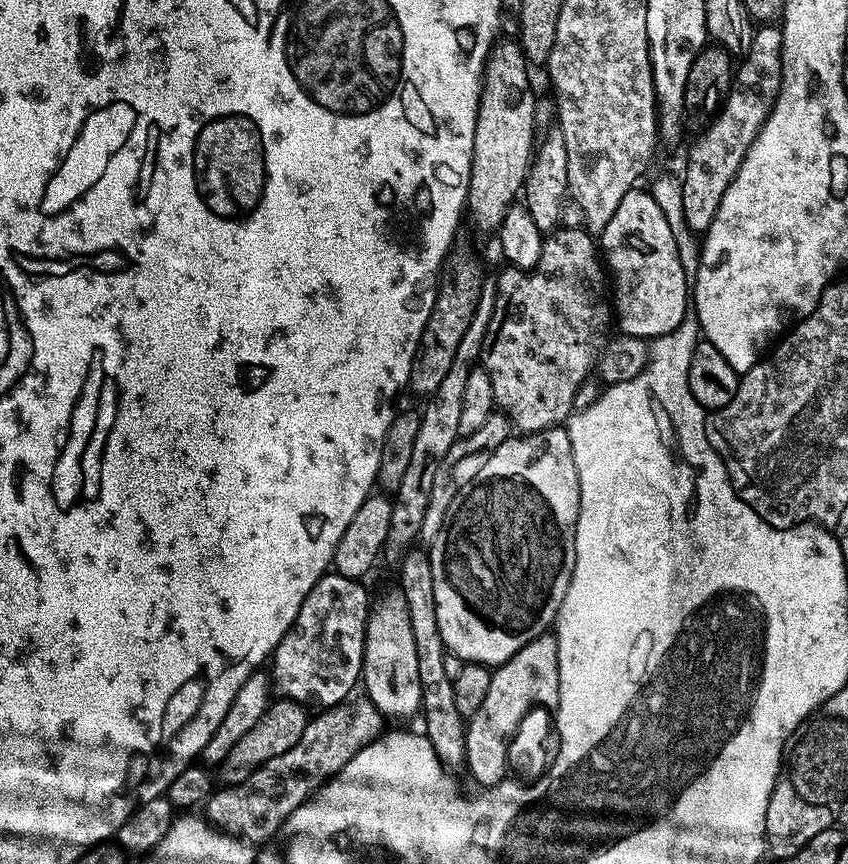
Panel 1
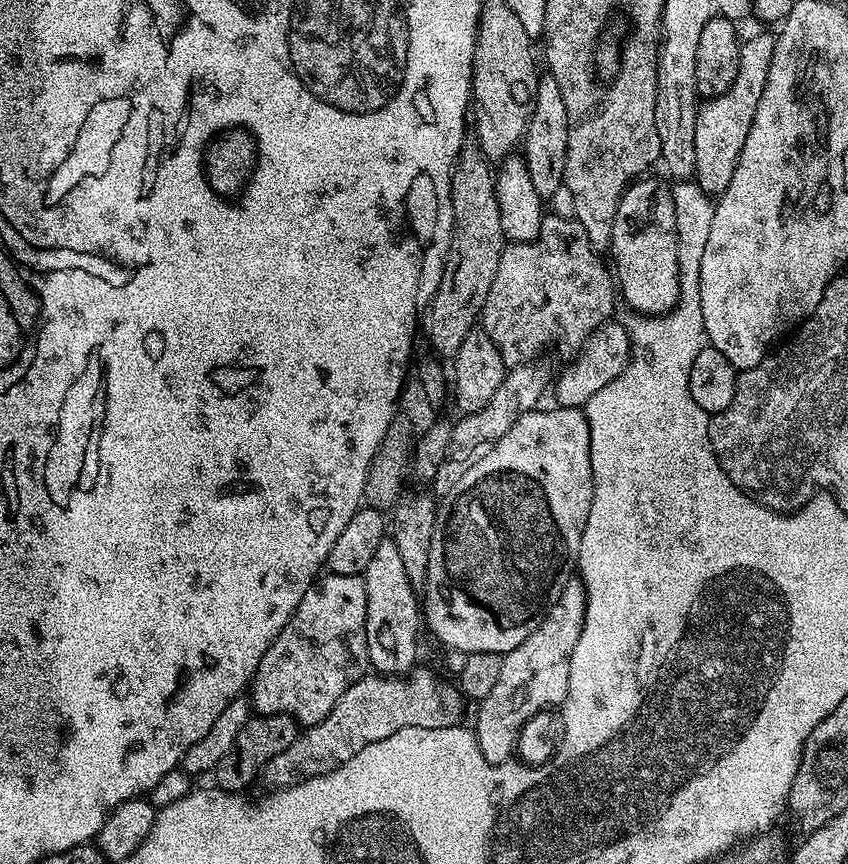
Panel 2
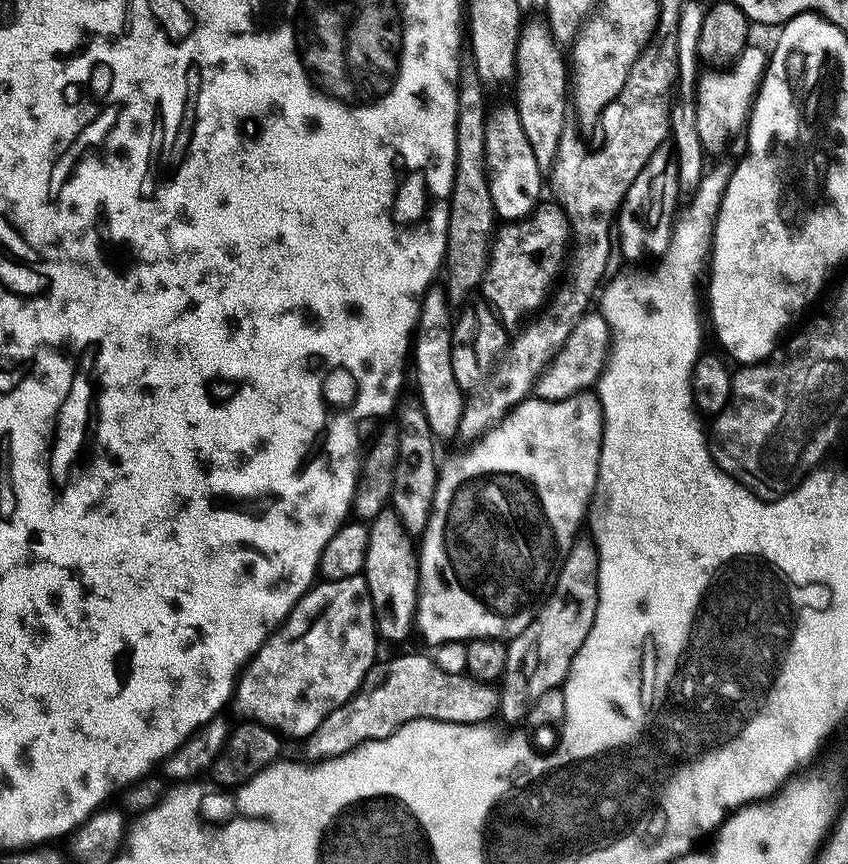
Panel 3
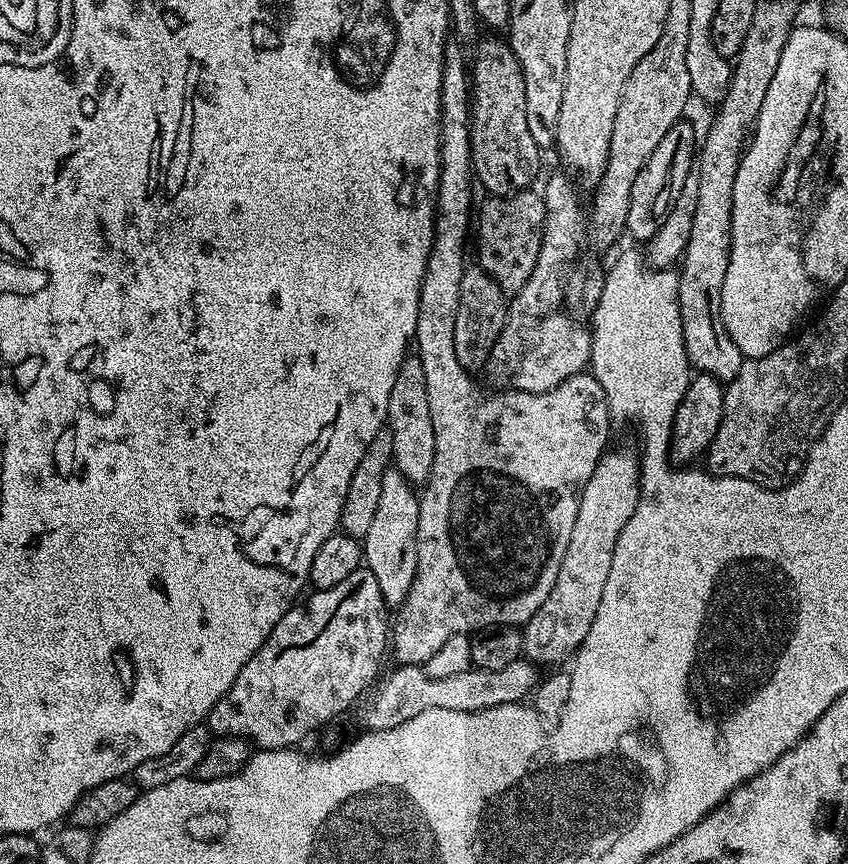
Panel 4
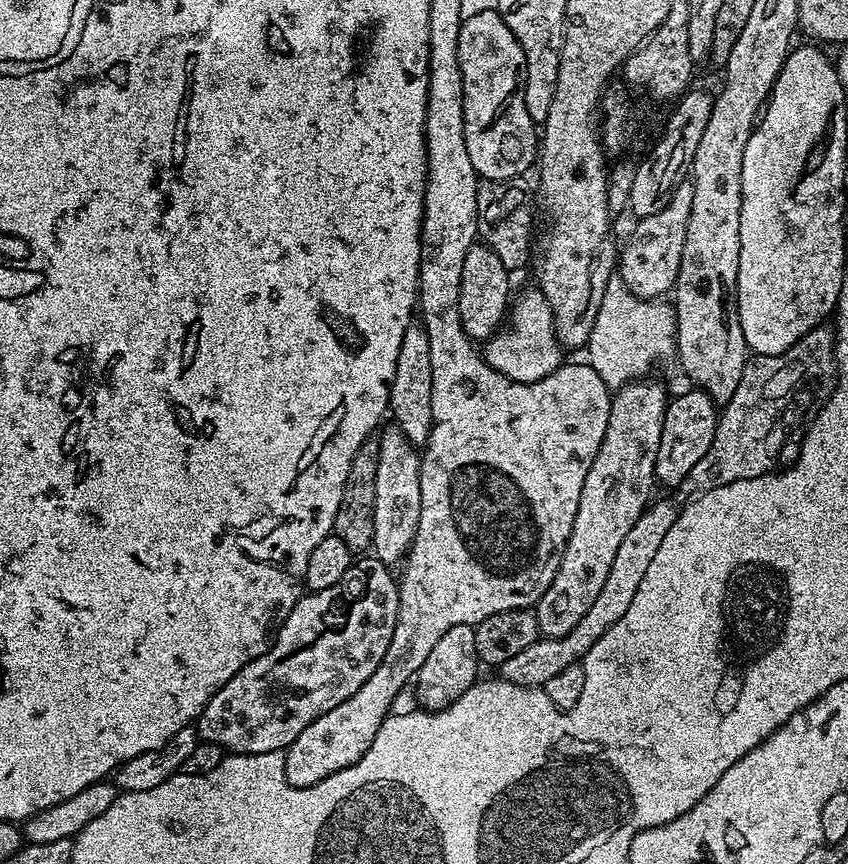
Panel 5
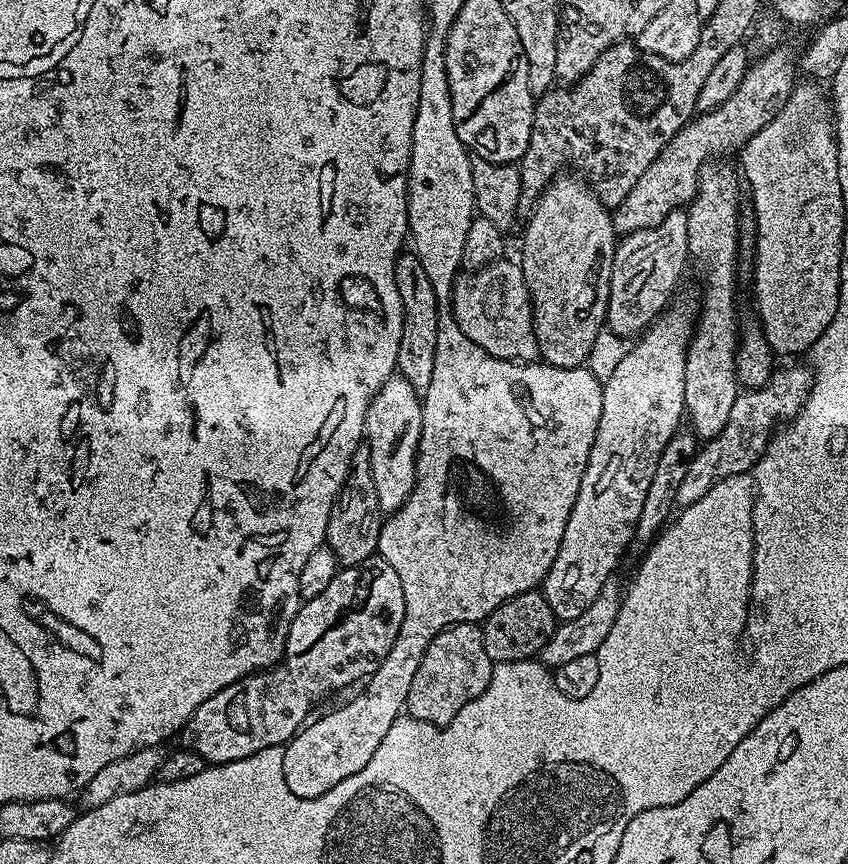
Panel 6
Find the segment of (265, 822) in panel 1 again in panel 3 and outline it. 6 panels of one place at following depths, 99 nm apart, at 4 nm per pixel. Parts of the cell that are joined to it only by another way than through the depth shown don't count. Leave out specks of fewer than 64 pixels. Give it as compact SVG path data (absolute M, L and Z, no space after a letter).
M431 655L396 656L389 664L377 662L360 689L306 737L305 757L315 762L341 756L367 740L386 738L406 722L415 720L483 724L499 713L500 694L501 689L495 683L476 680L467 674L446 674Z

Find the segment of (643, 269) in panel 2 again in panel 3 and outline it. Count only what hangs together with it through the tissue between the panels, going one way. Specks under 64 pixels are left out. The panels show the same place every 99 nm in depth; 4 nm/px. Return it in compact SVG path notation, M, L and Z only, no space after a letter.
M665 142L653 151L649 161L642 166L641 173L628 187L628 193L624 195L624 202L620 205L618 213L619 251L621 248L632 260L640 260L643 256L663 256L672 240L672 225L678 212L676 199L681 199L681 196L676 145Z

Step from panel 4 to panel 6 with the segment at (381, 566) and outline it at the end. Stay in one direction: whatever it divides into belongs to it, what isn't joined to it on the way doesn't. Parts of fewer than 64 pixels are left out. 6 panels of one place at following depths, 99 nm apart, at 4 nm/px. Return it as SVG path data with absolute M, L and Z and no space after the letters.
M399 374L393 375L372 394L364 419L363 443L370 450L370 474L374 474L374 490L378 490L381 513L391 514L400 509L416 484L416 451L423 413L415 388Z

